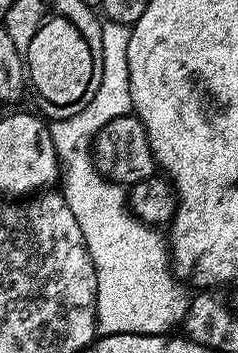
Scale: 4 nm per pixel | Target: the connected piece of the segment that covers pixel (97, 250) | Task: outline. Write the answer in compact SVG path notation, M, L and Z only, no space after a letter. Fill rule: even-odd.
M107 20L101 30L101 50L103 51L103 69L101 70L101 86L97 86L97 94L93 94L93 102L89 102L77 114L64 120L51 120L49 127L53 146L59 155L61 165L61 191L69 210L77 218L77 226L81 226L81 234L85 238L85 246L91 255L91 261L97 274L97 302L95 303L95 327L104 336L113 334L145 334L161 336L178 329L187 317L187 307L191 305L191 296L186 292L184 281L178 279L173 271L168 241L162 231L152 225L143 224L134 216L129 208L129 196L124 185L114 184L112 180L102 176L95 166L93 155L93 137L118 116L128 115L132 111L131 91L129 90L129 38L131 29L121 22Z

